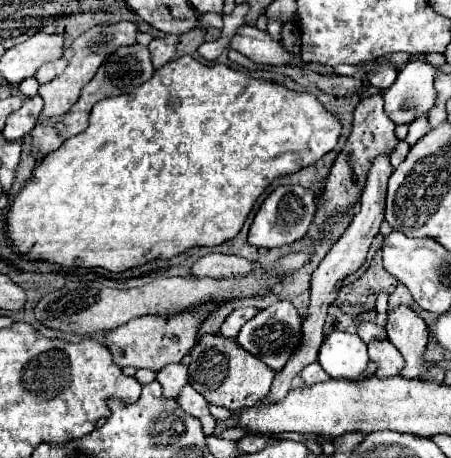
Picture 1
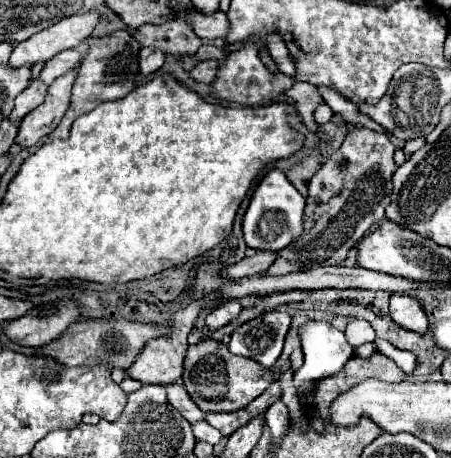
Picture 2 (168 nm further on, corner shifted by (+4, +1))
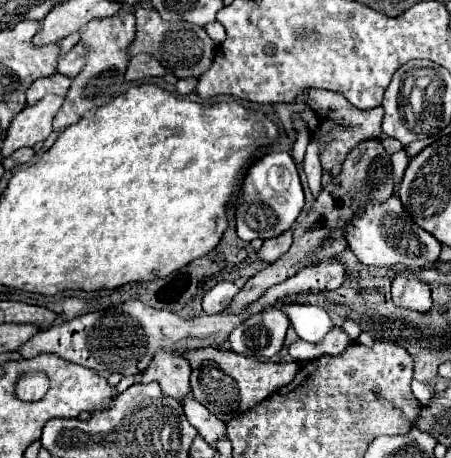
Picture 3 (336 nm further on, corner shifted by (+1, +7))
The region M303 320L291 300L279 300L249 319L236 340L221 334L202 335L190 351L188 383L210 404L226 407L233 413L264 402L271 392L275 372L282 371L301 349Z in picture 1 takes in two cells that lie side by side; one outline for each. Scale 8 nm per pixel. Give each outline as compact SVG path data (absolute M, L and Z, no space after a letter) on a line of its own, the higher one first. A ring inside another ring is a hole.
M279 300L277 303L261 309L255 317L249 319L239 331L236 342L243 350L251 353L273 372L282 371L290 358L301 349L303 338L302 323L304 317L299 314L291 300Z
M221 334L202 335L190 351L191 363L188 367L188 383L191 383L205 400L212 405L226 407L233 413L244 407L252 407L264 402L271 392L275 372L267 365L240 347L236 340Z

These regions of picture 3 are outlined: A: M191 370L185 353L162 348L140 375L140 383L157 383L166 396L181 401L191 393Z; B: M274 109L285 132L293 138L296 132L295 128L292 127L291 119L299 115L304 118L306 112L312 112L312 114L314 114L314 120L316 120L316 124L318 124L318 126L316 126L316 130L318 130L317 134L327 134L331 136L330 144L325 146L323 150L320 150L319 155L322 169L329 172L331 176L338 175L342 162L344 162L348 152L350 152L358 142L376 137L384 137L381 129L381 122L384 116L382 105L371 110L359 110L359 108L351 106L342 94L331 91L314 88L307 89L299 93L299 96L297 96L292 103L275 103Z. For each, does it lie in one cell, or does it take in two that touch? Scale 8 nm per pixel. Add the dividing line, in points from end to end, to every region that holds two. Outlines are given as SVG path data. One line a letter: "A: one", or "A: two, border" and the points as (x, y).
A: one
B: one

